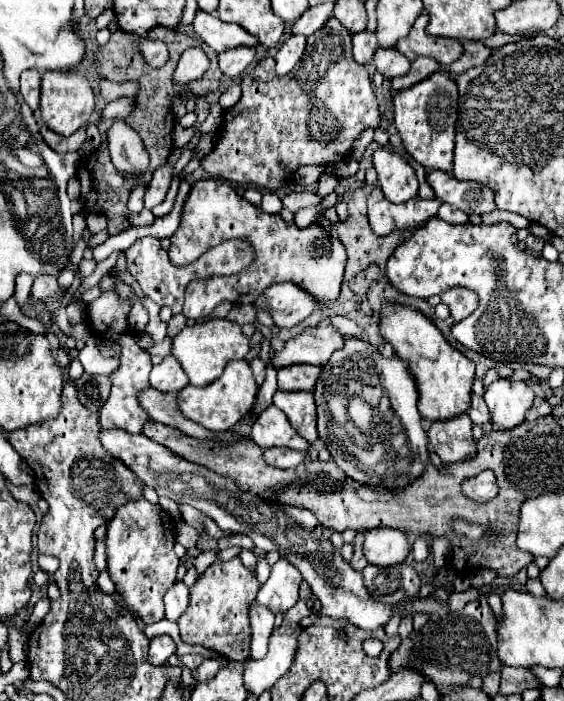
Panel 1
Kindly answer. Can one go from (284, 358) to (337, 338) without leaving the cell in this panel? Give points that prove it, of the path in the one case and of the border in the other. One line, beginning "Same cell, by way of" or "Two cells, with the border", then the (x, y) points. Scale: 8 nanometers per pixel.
Same cell, by way of (310, 351)

